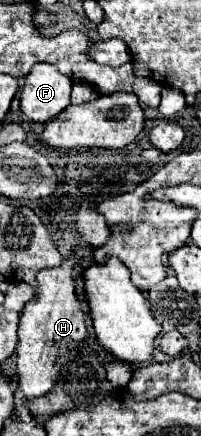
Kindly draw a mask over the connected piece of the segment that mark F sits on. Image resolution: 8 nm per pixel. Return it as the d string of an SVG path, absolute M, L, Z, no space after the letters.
M35 64L21 90L21 112L33 122L49 122L71 102L71 80L51 64Z

